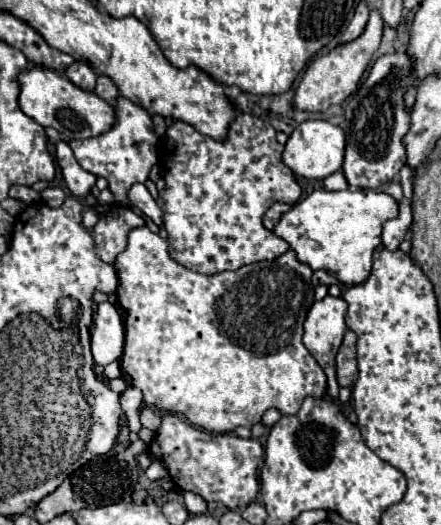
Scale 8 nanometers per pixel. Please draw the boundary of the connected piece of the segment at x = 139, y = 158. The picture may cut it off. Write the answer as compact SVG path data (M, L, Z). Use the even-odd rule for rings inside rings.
M119 96L119 100L115 102L115 112L117 122L109 132L89 140L71 140L69 146L73 148L81 168L95 176L107 178L109 190L115 192L115 200L119 204L127 204L127 188L131 188L131 184L145 182L157 162L157 136L153 132L151 114L133 104L131 100Z

